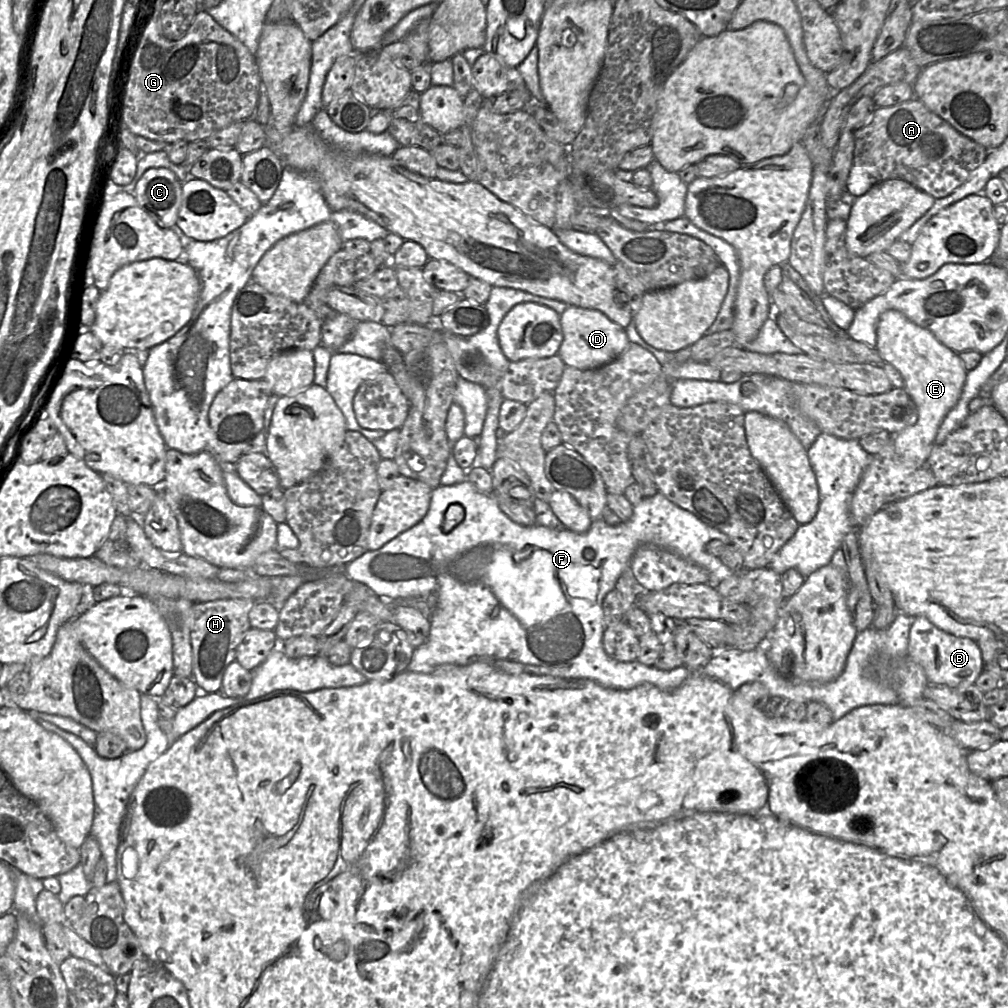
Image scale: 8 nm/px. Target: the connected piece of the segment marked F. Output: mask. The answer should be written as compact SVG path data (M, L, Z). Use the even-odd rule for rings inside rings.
M466 480L435 488L428 512L418 524L381 548L367 550L346 564L345 572L351 579L370 587L385 602L436 595L437 604L430 618L429 637L423 645L414 649L406 669L410 672L429 673L444 664L469 665L503 660L517 664L520 673L588 680L616 690L652 685L662 691L672 691L692 676L687 667L682 665L672 670L661 670L638 660L621 662L605 652L602 644L605 631L603 599L615 588L618 578L630 569L637 548L645 544L657 546L703 567L709 573L707 584L716 587L734 572L718 557L706 552L705 546L711 540L731 544L724 533L677 506L660 491L635 505L628 521L610 526L600 517L591 523L588 531L576 533L567 528L555 530L539 524L531 527L519 525L502 512L492 494L478 491ZM455 503L464 508L464 519L444 533L442 524L445 512Z

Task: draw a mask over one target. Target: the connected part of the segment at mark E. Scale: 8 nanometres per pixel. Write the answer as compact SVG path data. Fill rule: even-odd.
M887 310L880 315L876 327L876 349L884 362L893 365L901 373L903 388L918 410L917 422L893 436L895 452L903 462L925 466L941 423L960 399L968 371L958 353L898 310Z

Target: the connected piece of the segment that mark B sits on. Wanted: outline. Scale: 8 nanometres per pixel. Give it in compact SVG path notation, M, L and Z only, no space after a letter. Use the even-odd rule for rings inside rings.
M924 616L913 617L908 657L923 668L929 683L934 685L969 686L975 684L984 669L982 653L976 641L945 632Z

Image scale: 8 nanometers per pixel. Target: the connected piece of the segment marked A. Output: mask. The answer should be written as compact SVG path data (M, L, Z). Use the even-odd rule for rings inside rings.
M915 96L899 104L876 107L868 122L855 133L853 164L846 190L855 197L866 193L873 185L887 179L903 179L934 198L943 198L966 181L982 164L988 149L958 132L947 121L930 111Z

